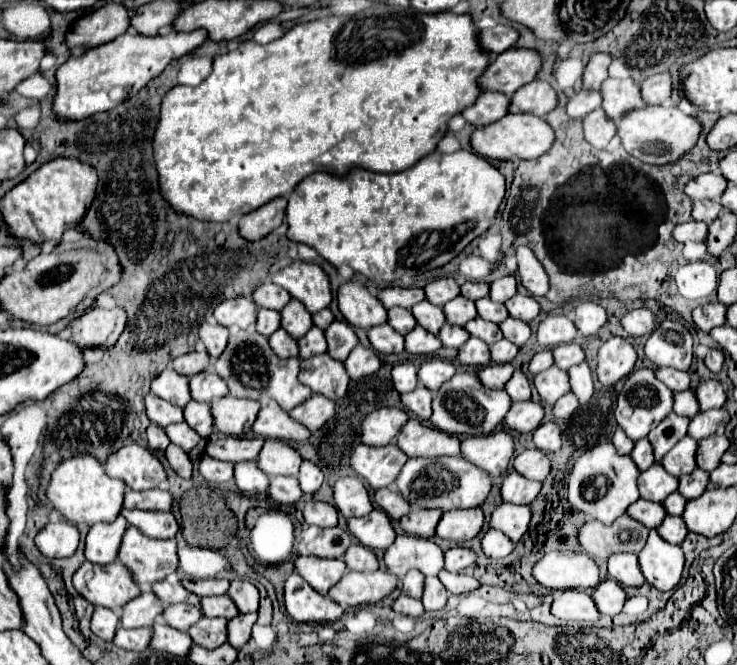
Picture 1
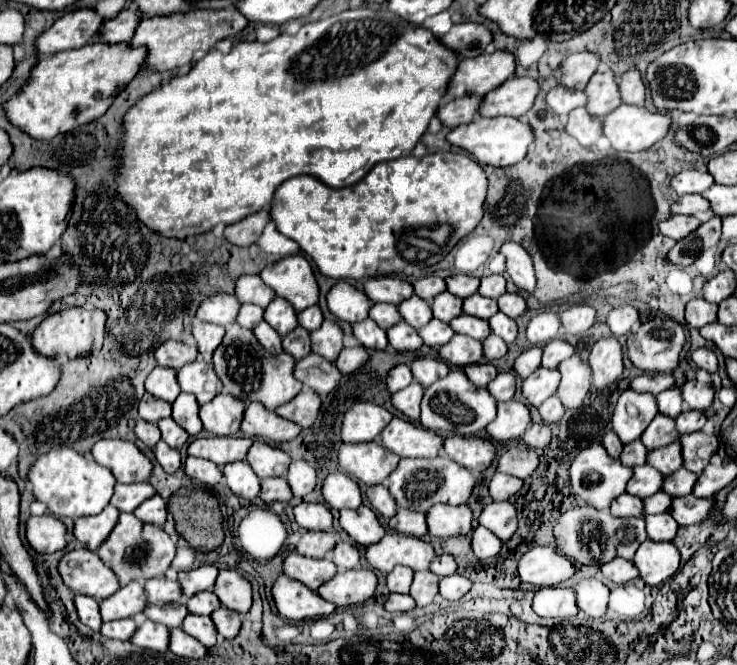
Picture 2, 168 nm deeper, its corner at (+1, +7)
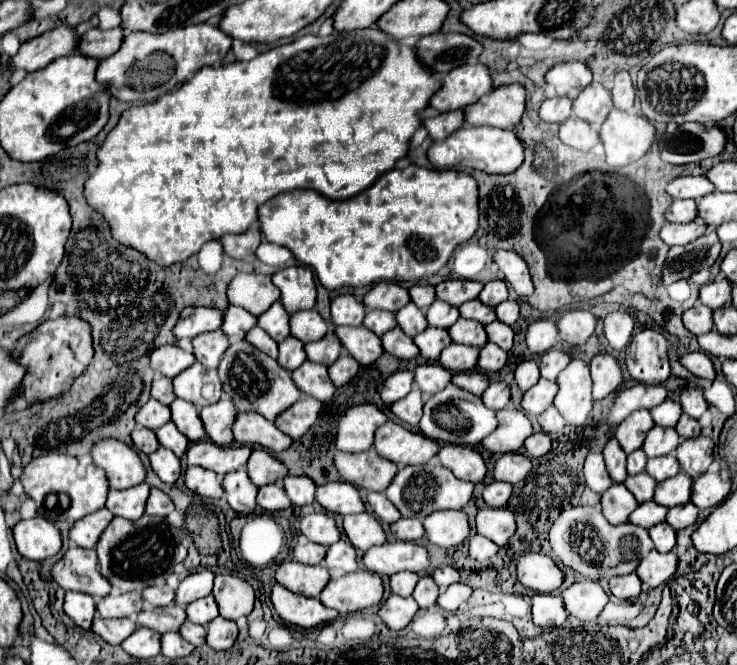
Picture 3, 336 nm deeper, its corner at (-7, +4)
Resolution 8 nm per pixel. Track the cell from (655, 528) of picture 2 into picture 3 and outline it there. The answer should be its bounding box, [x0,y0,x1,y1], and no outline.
[647,522,675,552]

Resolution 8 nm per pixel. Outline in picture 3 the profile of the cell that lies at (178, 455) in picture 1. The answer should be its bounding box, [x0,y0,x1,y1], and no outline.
[149,448,181,484]

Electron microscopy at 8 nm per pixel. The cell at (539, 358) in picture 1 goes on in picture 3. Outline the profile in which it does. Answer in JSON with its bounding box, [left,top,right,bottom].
[515,360,539,392]

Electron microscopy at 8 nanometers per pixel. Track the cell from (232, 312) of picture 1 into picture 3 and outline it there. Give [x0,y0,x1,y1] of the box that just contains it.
[173,308,221,338]

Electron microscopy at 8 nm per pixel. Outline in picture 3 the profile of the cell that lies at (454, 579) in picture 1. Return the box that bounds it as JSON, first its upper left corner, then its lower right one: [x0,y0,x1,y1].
[437,582,471,612]

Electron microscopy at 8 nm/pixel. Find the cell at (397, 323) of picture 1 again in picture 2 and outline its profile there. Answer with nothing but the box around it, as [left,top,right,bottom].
[369,303,403,331]

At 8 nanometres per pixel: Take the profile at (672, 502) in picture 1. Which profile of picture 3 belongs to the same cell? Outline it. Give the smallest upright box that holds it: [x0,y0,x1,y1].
[629,502,667,528]

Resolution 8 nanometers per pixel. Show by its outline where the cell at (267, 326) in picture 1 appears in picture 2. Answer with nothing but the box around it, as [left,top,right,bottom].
[237,305,265,329]

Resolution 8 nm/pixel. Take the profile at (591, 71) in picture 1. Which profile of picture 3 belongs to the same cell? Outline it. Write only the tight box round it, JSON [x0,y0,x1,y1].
[545,62,593,100]

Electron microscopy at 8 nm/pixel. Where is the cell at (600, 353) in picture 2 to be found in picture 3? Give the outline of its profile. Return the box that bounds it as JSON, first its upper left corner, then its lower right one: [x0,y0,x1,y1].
[589,354,621,400]

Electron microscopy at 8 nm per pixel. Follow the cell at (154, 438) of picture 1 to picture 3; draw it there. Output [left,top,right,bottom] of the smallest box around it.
[131,428,159,454]

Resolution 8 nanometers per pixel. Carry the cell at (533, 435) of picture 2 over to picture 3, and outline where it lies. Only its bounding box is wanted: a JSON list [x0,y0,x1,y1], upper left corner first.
[525,432,551,456]

